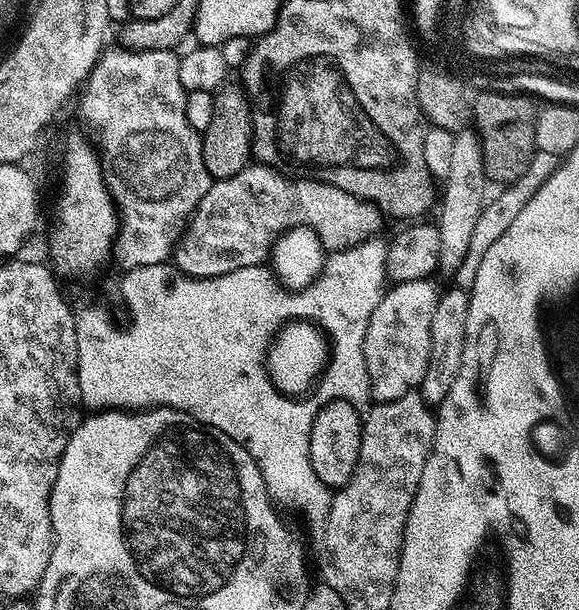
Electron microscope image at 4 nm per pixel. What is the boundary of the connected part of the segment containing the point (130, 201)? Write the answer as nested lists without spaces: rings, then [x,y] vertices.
[[[103,49],[102,55],[98,57],[98,62],[90,70],[84,85],[80,90],[78,102],[78,114],[86,121],[86,126],[90,129],[89,137],[93,145],[100,151],[100,161],[102,163],[102,174],[106,177],[106,186],[114,199],[114,204],[118,208],[118,233],[112,247],[112,258],[116,263],[122,265],[123,271],[132,268],[144,268],[152,264],[163,264],[173,255],[174,247],[178,244],[178,239],[182,236],[182,231],[187,222],[190,221],[194,210],[204,200],[208,188],[212,184],[212,179],[208,168],[204,168],[204,156],[202,155],[202,136],[199,131],[188,124],[188,116],[184,116],[184,104],[186,103],[187,89],[182,85],[180,68],[178,67],[179,55],[174,50],[118,50]]]

